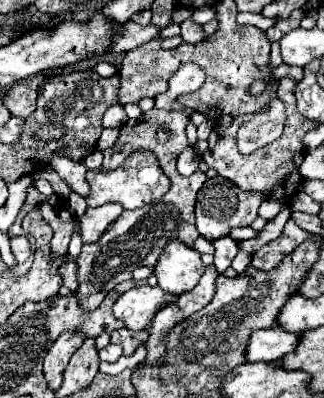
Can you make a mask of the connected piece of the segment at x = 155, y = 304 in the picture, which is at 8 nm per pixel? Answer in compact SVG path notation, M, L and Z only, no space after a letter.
M133 287L125 291L113 305L113 315L119 319L127 329L145 329L147 323L155 317L155 313L163 307L173 303L177 297L167 295L159 287Z

